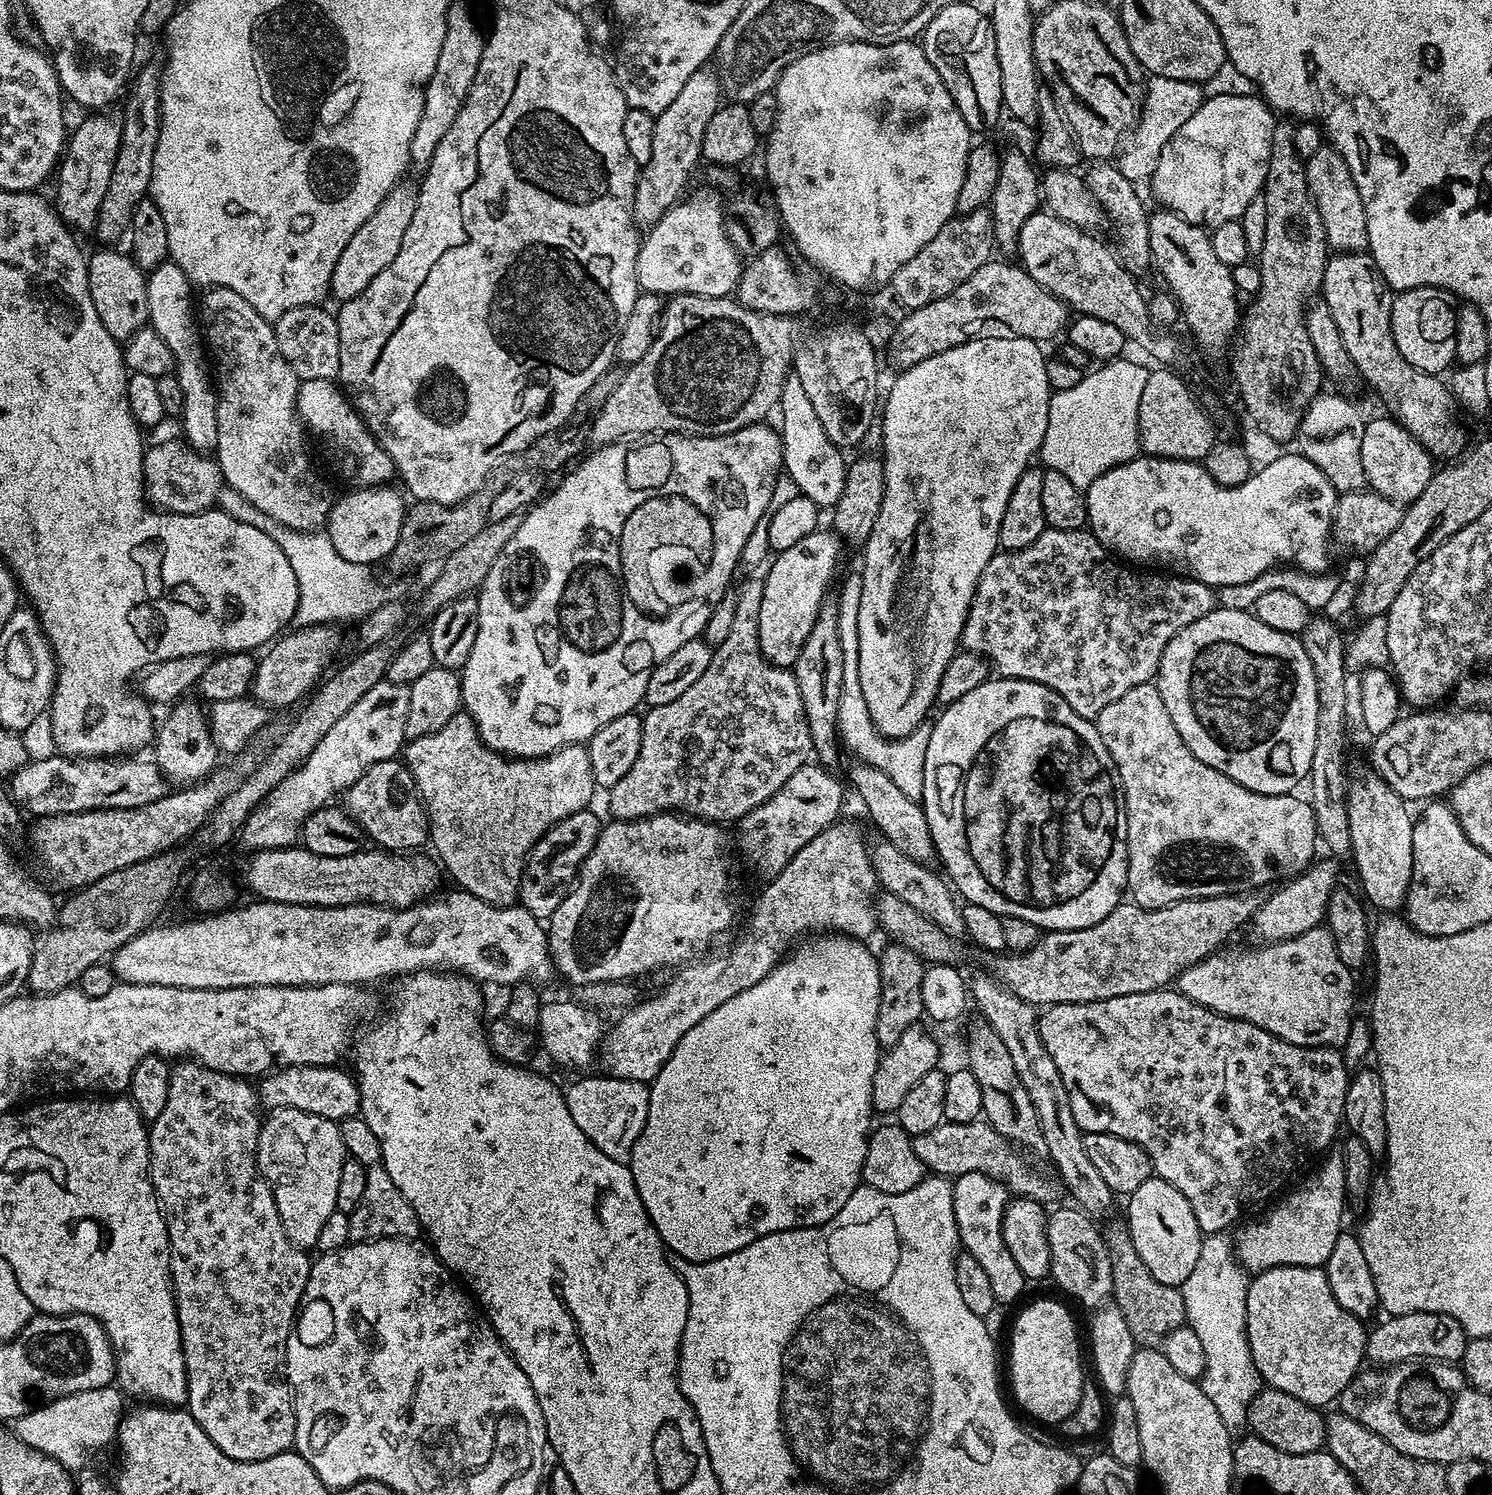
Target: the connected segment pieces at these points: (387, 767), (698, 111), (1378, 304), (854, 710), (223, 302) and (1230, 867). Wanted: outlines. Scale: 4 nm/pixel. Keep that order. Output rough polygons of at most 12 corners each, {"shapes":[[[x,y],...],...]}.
{"shapes":[[[403,759],[343,793],[361,833],[408,854],[429,843],[428,811]],[[694,70],[656,117],[635,217],[657,224],[685,195],[721,106],[719,75]],[[1341,252],[1322,298],[1359,379],[1433,458],[1464,451],[1449,385],[1392,337],[1393,289]],[[853,574],[838,595],[842,698],[838,727],[855,759],[882,770],[906,798],[924,794],[932,724],[906,738],[877,730],[858,683]],[[229,288],[198,320],[223,483],[294,530],[334,503],[275,327]],[[1155,683],[1094,723],[1131,903],[1260,890],[1313,863],[1311,803],[1198,762]]]}

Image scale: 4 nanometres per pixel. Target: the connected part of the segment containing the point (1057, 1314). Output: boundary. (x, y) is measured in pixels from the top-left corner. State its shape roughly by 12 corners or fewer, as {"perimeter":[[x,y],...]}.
{"perimeter":[[1026,1305],[1012,1324],[1012,1392],[1059,1426],[1085,1383],[1071,1310]]}

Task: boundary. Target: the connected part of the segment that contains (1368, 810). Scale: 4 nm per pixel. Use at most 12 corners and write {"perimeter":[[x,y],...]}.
{"perimeter":[[1379,775],[1348,785],[1363,899],[1403,909],[1414,815]]}

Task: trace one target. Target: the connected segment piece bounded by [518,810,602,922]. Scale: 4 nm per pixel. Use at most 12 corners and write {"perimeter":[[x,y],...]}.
{"perimeter":[[592,810],[562,818],[532,847],[519,907],[541,922],[572,891],[598,842]]}

